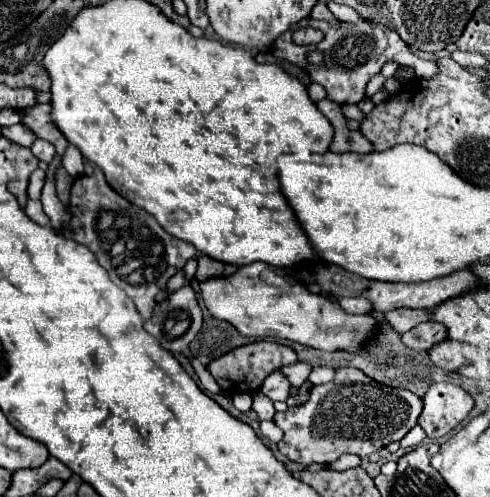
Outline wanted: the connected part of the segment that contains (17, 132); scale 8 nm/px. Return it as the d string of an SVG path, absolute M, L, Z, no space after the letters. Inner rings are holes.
M14 124L14 126L4 126L2 128L2 136L8 138L8 140L16 140L20 142L22 146L30 146L34 140L36 140L36 134L24 126L24 124Z

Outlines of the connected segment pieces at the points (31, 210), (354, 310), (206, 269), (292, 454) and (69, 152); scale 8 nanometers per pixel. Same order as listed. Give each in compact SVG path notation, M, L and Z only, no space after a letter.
M28 200L28 204L26 204L26 214L28 214L34 222L38 222L40 226L48 226L48 216L44 214L40 200Z
M340 298L338 300L342 310L348 314L368 314L372 312L372 304L364 298Z
M200 256L198 258L198 270L196 270L196 280L204 280L204 278L214 278L214 276L230 276L238 270L238 266L230 266L226 262L218 262L210 256Z
M338 368L334 382L312 386L310 398L304 404L276 412L274 422L284 432L278 450L302 466L312 462L332 464L346 452L368 456L390 442L402 440L418 424L420 412L422 398L410 390L378 384L358 368Z
M70 144L62 156L62 166L68 170L70 176L78 178L84 176L84 162L82 162L82 154Z

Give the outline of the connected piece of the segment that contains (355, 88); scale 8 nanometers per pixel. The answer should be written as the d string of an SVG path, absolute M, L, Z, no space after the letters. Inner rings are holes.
M304 18L296 24L292 24L274 44L272 44L272 52L276 58L280 60L288 60L290 64L300 66L302 70L308 72L312 82L318 82L320 86L324 86L326 90L326 98L334 100L338 104L358 104L364 98L364 88L368 84L368 80L372 76L376 76L380 72L380 68L386 62L396 62L400 66L410 66L416 72L416 78L428 80L430 76L438 74L438 64L430 62L430 60L420 60L418 56L414 56L408 46L404 44L404 40L390 28L382 26L382 24L374 24L370 20L362 20L360 24L338 24L338 26L330 26L328 22L322 20L314 20L314 18ZM300 28L316 28L324 34L324 38L316 44L316 46L298 46L294 44L292 36L296 30ZM310 50L324 50L324 66L312 66L306 62L306 54Z

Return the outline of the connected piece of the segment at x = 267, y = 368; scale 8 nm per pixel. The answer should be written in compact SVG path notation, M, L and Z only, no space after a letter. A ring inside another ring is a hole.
M262 340L262 342L252 342L246 346L240 346L220 358L216 358L214 362L208 364L208 372L214 376L214 380L228 390L230 394L238 394L238 392L256 392L262 386L262 380L276 368L288 366L288 364L296 364L298 356L292 348L270 342L270 340Z

